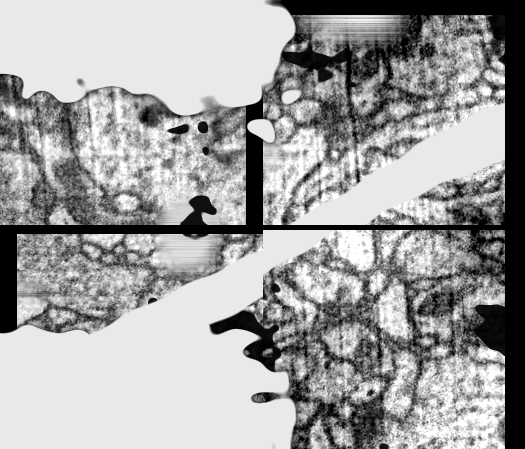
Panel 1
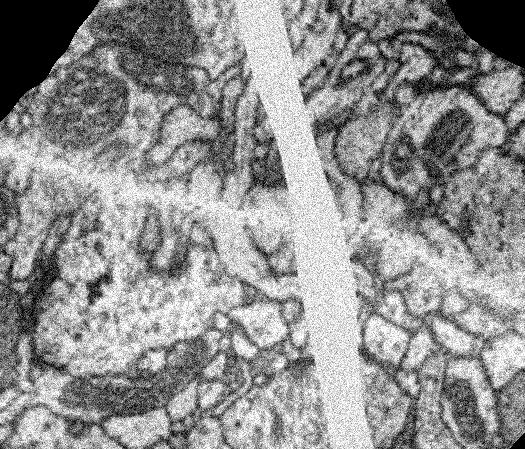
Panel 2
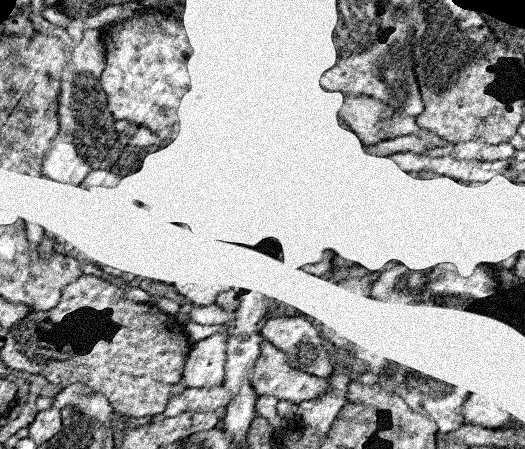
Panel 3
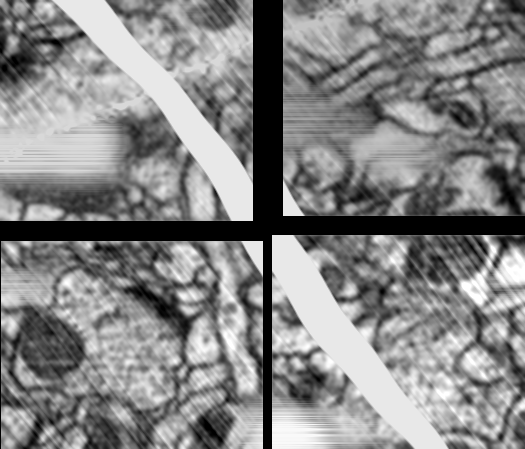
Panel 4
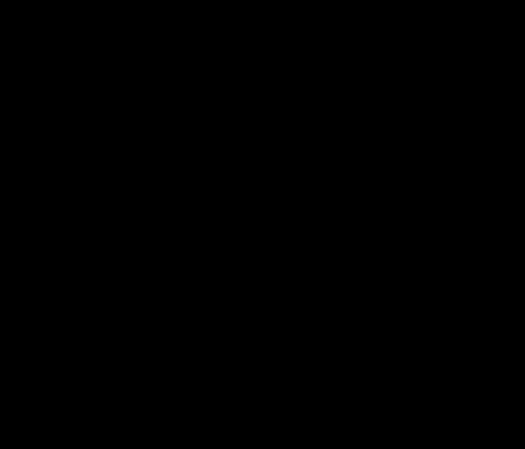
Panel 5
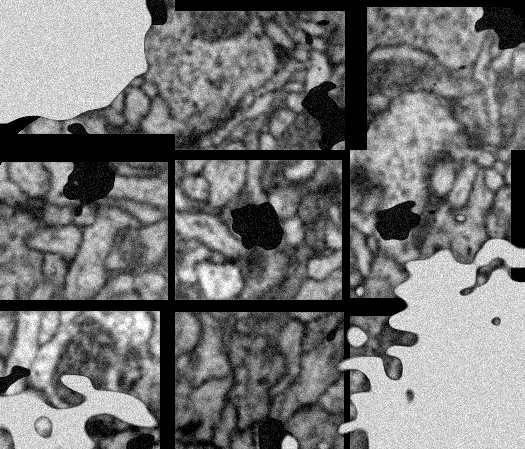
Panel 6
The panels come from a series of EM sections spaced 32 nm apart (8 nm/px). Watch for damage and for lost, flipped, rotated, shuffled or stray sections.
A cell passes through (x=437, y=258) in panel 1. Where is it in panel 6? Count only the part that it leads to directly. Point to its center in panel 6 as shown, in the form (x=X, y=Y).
(x=181, y=329)

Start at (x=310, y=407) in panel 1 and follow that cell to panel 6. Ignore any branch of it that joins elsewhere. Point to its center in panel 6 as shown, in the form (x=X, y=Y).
(x=136, y=105)

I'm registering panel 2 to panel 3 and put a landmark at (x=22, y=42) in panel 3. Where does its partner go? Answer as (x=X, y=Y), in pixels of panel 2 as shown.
(x=12, y=440)

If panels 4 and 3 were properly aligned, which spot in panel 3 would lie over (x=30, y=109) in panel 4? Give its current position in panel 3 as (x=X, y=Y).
(x=153, y=62)

